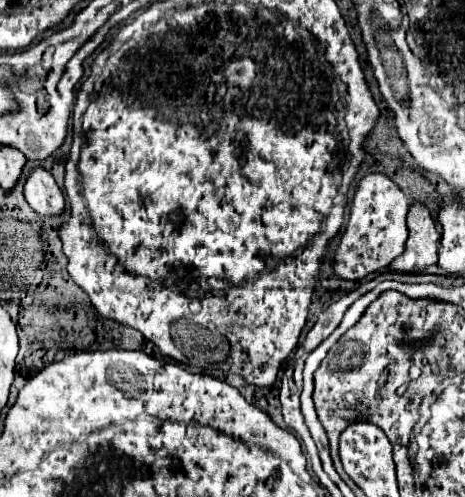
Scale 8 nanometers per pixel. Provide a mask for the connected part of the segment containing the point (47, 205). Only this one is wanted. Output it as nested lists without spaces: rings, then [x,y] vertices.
[[[41,164],[29,170],[23,188],[25,188],[25,200],[37,214],[51,216],[51,214],[63,212],[63,208],[65,208],[63,192],[55,184],[49,170],[43,168]]]

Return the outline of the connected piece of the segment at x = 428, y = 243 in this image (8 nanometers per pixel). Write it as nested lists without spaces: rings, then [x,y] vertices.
[[[413,204],[409,208],[407,228],[409,238],[405,244],[405,252],[391,262],[389,270],[421,272],[437,262],[439,230],[435,226],[435,220],[431,218],[431,212],[421,204]]]

